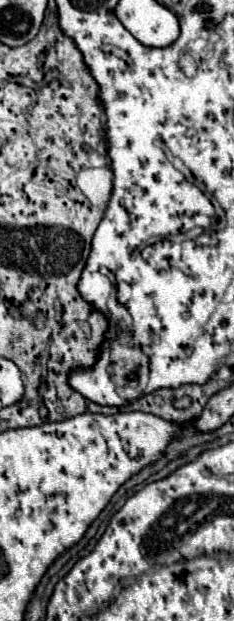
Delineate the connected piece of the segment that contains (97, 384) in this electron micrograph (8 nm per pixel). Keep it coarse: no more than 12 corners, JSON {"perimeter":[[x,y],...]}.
{"perimeter":[[105,334],[93,368],[71,372],[69,384],[97,404],[125,402],[109,378],[112,358]]}

